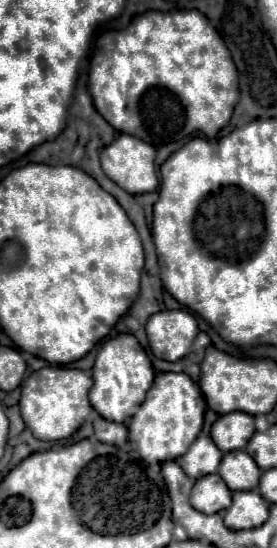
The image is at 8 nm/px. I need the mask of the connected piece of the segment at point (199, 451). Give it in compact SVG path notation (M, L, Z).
M199 436L195 440L195 444L191 444L187 454L179 456L175 462L183 468L183 472L189 478L199 478L199 476L217 472L221 458L223 458L223 452L219 452L219 448L215 448L215 444L211 444L211 438Z

